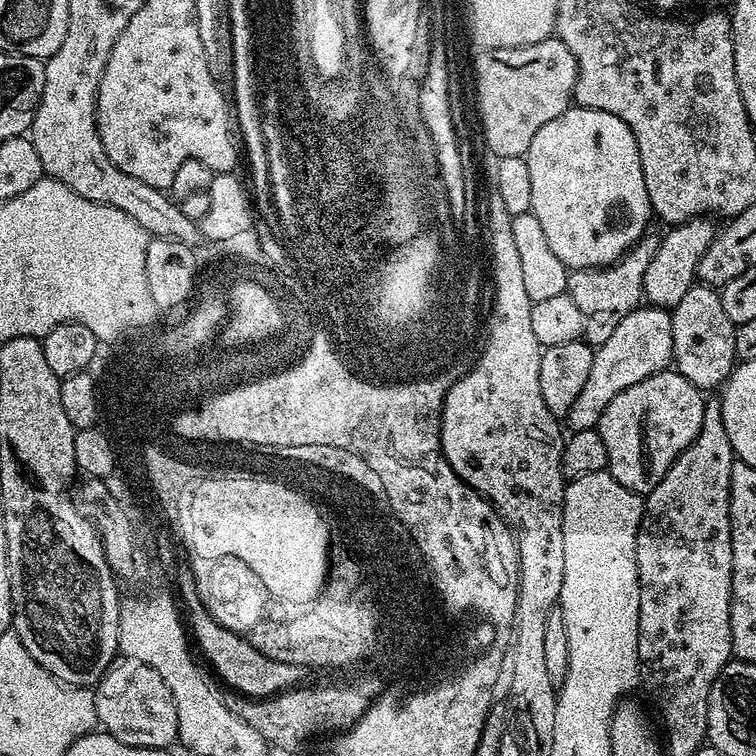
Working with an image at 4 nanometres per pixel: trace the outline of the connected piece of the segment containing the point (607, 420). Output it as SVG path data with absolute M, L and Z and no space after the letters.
M665 370L650 378L642 378L642 382L630 386L630 390L622 390L622 394L618 394L618 398L614 398L610 406L606 406L598 425L602 442L606 442L607 472L631 492L646 494L654 490L654 486L662 482L678 454L686 450L686 446L690 446L694 438L698 438L698 430L702 430L705 403L705 393L675 370Z

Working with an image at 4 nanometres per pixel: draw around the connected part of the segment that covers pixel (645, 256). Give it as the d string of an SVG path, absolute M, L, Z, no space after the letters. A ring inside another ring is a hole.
M645 234L640 237L635 248L624 253L614 264L602 268L577 268L569 271L567 296L578 306L584 319L583 339L587 343L598 346L610 338L610 334L618 327L618 322L626 318L635 308L641 307L644 295L644 278L646 266L650 266L650 258L660 245L660 236Z

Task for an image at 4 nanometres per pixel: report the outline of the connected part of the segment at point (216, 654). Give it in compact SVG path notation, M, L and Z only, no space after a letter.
M182 560L176 568L174 576L176 580L176 592L181 596L186 615L186 624L189 628L193 641L196 642L211 666L213 673L219 676L228 684L229 689L239 692L241 695L250 696L253 699L267 699L270 696L279 695L289 688L295 687L304 676L307 676L307 669L300 664L286 663L284 660L266 657L261 651L255 650L254 646L242 639L241 636L234 634L228 628L224 628L212 615L205 610L204 603L201 602L197 592L196 575L192 564L187 560Z

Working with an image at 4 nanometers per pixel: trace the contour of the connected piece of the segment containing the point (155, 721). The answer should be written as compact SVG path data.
M117 655L94 691L99 725L120 742L139 748L168 748L177 741L177 706L173 702L172 691L146 663Z

